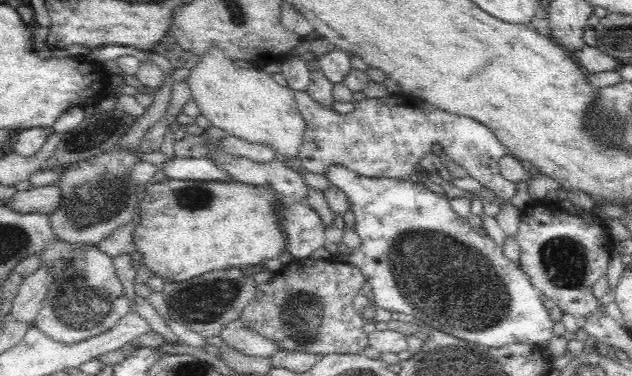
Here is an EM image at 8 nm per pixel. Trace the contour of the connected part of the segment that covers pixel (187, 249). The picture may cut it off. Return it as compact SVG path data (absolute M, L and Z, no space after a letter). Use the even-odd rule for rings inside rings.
M164 177L164 180L149 186L146 190L146 196L141 198L139 206L141 206L142 220L133 233L133 239L135 242L135 250L138 250L142 256L144 256L144 264L150 268L151 272L160 274L164 280L171 278L171 280L188 280L188 278L194 278L194 276L200 276L204 272L210 272L210 270L224 270L236 267L248 267L248 266L264 266L264 264L272 259L278 258L285 252L287 252L287 234L283 229L283 224L279 222L281 216L279 216L279 208L286 202L282 195L278 195L272 187L254 186L250 184L243 184L242 182L226 181L223 180L178 180L168 179Z

